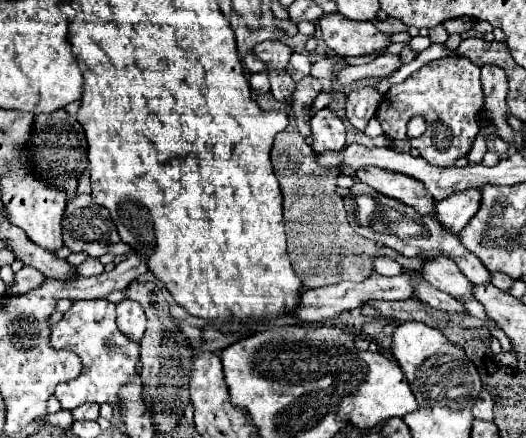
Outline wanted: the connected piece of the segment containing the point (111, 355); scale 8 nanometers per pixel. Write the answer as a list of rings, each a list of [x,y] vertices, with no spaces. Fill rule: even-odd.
[[[107,299],[73,301],[71,309],[65,311],[65,315],[61,317],[61,321],[51,329],[49,345],[51,345],[53,349],[69,349],[69,351],[73,351],[73,353],[81,359],[83,367],[87,369],[87,371],[83,371],[79,377],[75,377],[75,379],[71,379],[71,381],[67,381],[67,383],[57,385],[55,397],[57,397],[57,401],[61,403],[63,409],[69,409],[69,411],[71,411],[71,409],[75,409],[75,407],[79,407],[79,405],[83,405],[83,403],[89,403],[89,401],[99,403],[99,405],[101,405],[101,403],[111,403],[111,405],[115,405],[115,407],[121,405],[119,391],[131,381],[131,377],[133,377],[135,371],[137,371],[137,363],[139,363],[139,343],[133,341],[133,339],[129,339],[129,337],[117,327],[117,323],[115,323],[115,303],[111,303],[111,301],[107,301]]]

